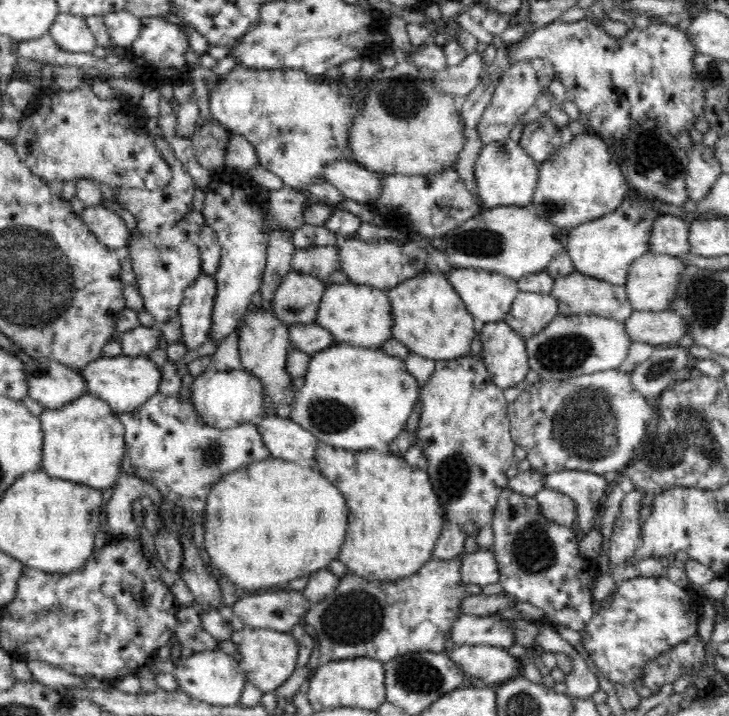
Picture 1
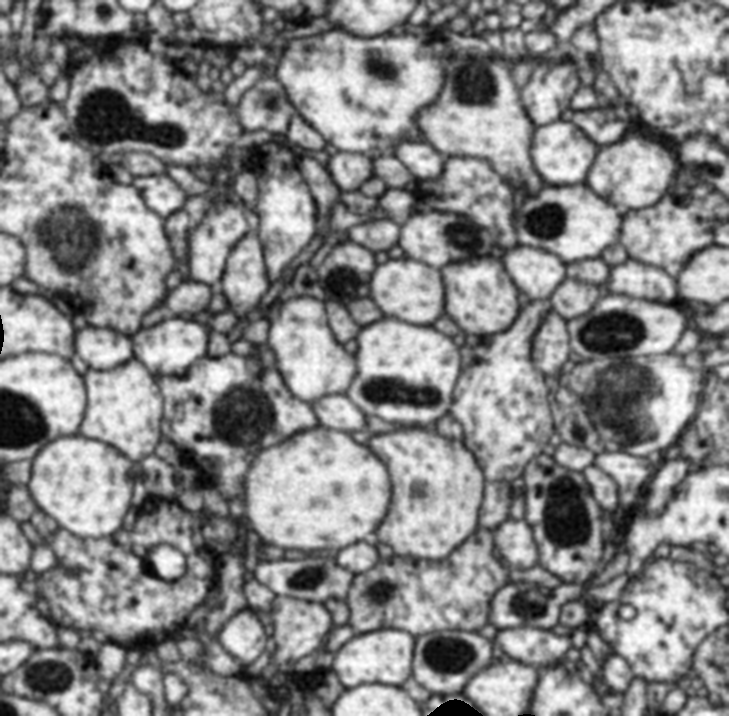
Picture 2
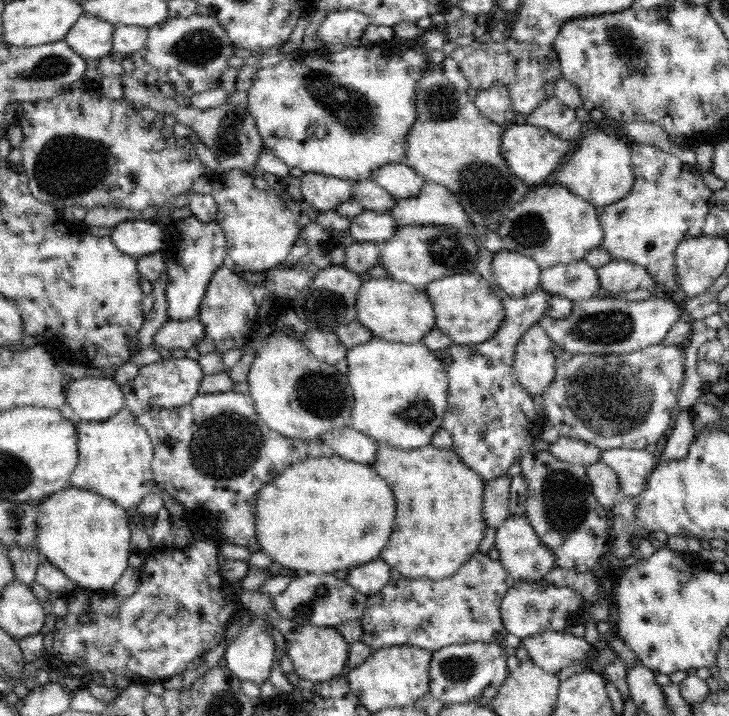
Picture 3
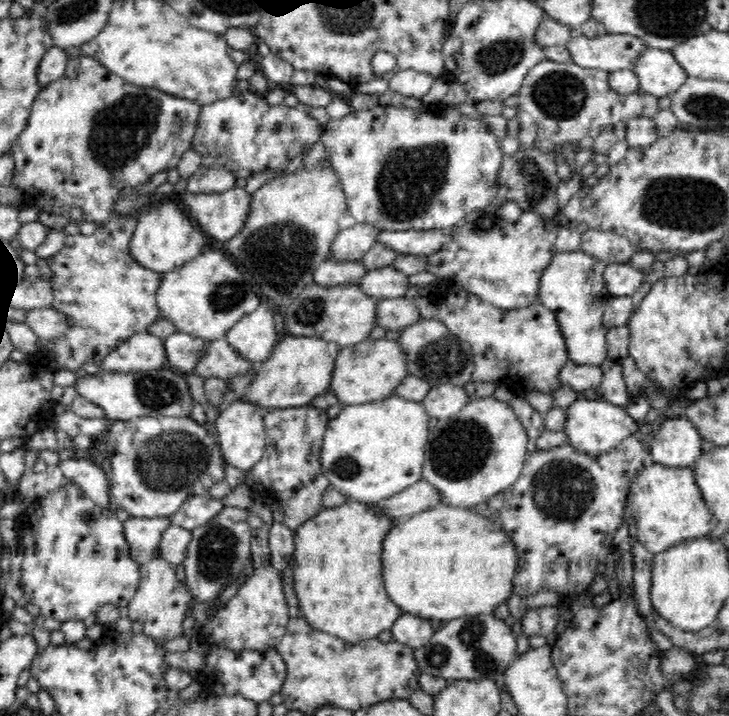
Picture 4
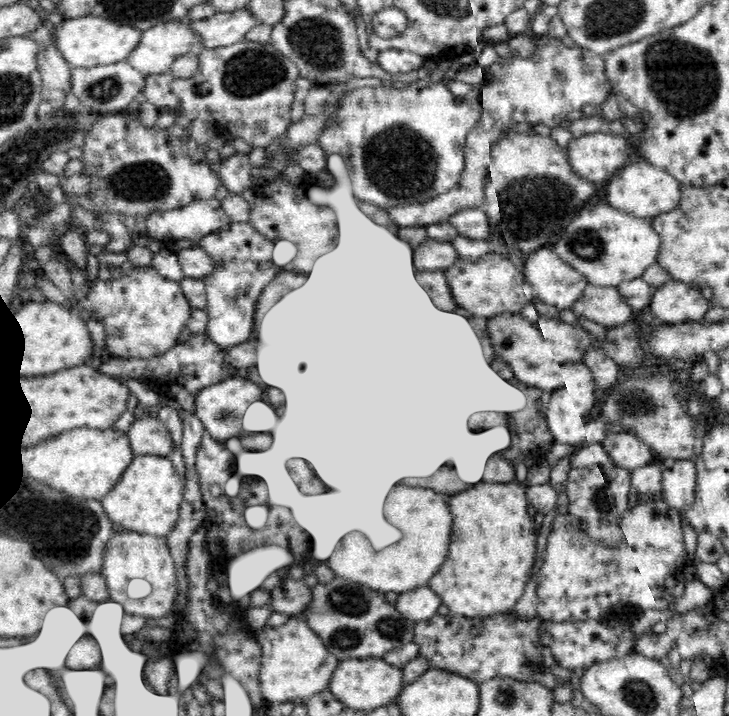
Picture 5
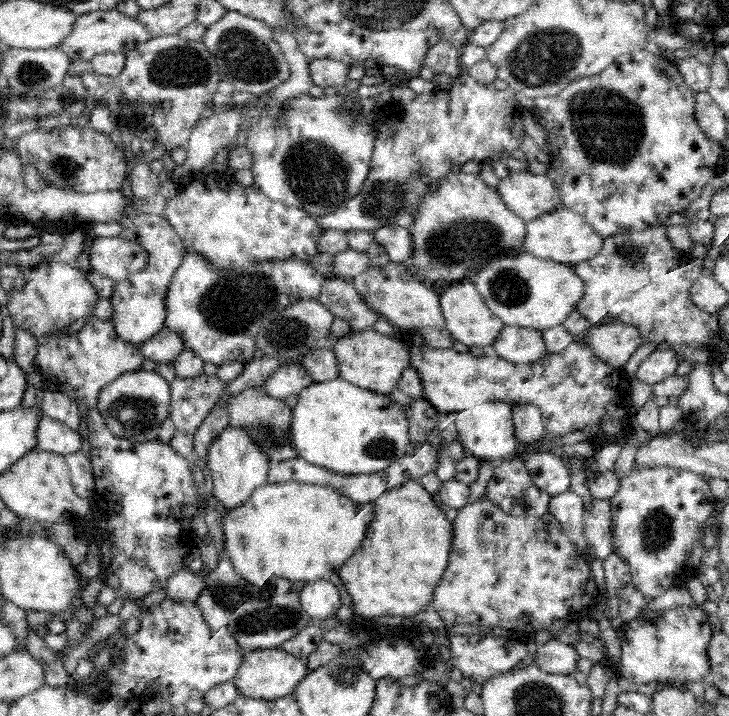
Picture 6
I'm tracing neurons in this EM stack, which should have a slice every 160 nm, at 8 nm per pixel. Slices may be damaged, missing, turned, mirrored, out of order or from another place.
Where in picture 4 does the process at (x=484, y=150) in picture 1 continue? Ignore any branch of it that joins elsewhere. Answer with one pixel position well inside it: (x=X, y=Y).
(x=222, y=216)

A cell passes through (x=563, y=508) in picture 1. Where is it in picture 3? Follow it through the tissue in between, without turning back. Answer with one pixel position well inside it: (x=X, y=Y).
(x=604, y=481)

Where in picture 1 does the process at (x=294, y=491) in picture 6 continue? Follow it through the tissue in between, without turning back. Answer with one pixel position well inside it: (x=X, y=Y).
(x=276, y=520)

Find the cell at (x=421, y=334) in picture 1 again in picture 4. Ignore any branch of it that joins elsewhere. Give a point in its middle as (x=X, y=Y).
(x=298, y=369)

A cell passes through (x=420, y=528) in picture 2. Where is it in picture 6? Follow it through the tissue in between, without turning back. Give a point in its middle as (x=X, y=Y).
(x=409, y=544)

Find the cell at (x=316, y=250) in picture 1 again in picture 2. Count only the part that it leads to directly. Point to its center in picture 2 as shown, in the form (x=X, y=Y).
(x=381, y=236)

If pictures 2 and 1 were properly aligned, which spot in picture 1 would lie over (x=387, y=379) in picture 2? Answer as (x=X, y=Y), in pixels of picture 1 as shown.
(x=353, y=409)

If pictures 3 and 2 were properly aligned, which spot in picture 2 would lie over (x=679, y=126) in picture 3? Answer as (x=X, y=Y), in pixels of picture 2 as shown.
(x=724, y=142)

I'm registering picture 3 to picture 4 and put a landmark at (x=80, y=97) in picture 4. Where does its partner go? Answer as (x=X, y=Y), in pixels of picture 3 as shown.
(x=683, y=29)

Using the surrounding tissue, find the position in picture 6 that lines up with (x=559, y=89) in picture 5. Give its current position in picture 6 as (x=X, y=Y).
(x=478, y=124)

